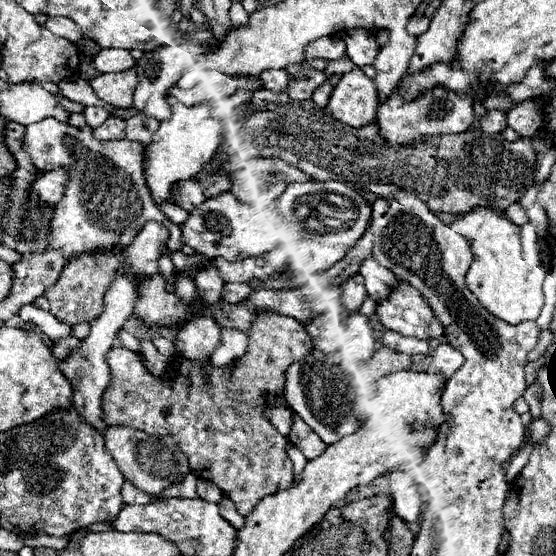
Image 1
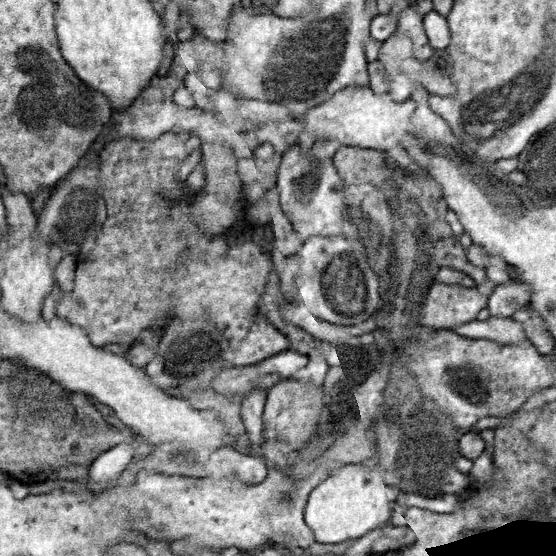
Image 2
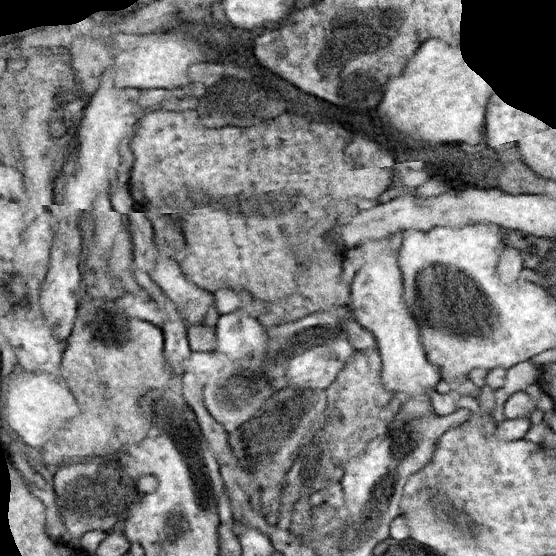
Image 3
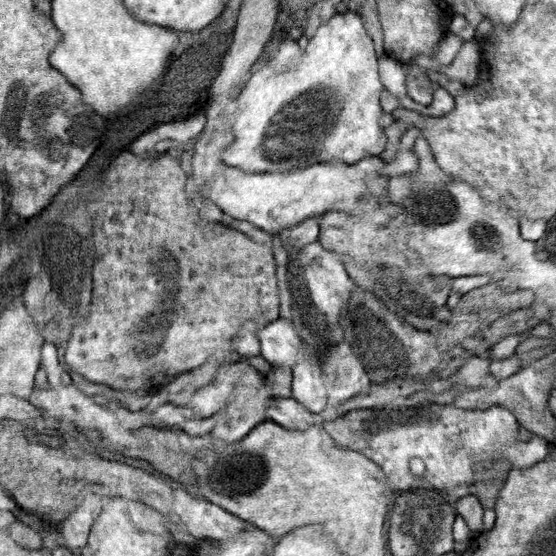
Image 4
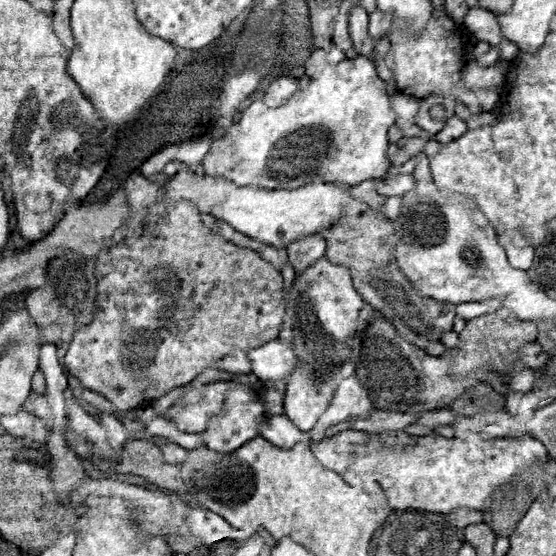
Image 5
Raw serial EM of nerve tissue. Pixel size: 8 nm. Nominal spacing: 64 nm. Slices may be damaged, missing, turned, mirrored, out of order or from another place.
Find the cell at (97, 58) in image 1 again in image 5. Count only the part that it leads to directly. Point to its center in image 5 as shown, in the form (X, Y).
(455, 127)

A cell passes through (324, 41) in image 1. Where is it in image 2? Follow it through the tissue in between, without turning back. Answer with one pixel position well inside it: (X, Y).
(499, 272)

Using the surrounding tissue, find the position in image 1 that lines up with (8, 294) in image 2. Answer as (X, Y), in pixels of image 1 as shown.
(216, 553)

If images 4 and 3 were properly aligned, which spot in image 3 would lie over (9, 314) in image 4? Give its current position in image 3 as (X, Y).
(178, 50)

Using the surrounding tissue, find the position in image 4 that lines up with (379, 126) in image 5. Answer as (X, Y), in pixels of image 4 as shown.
(372, 94)

